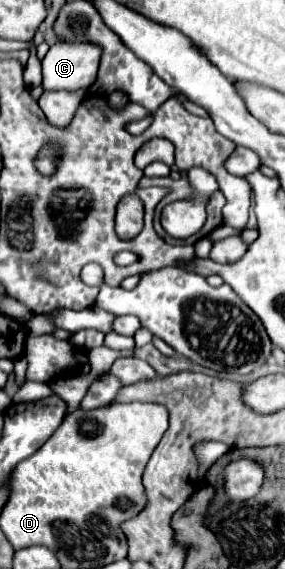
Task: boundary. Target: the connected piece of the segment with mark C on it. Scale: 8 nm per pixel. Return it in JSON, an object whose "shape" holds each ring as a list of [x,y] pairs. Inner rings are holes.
{"shape":[[[59,41],[55,43],[41,61],[43,87],[51,91],[59,89],[81,89],[89,87],[97,79],[101,59],[101,45]]]}

